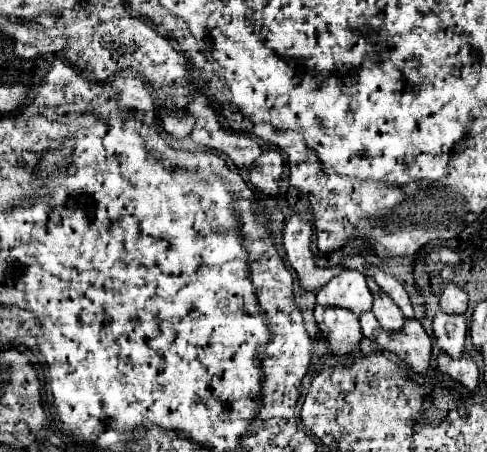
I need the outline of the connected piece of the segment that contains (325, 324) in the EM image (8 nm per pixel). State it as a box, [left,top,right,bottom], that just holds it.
[315,307,363,357]

